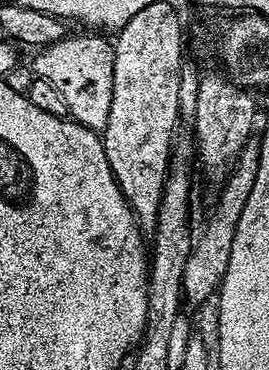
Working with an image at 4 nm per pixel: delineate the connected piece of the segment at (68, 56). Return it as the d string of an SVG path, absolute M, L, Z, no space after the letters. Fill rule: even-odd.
M69 35L42 48L34 54L33 73L51 83L61 93L74 122L101 131L107 123L114 89L114 44L103 39L104 36L98 36Z

